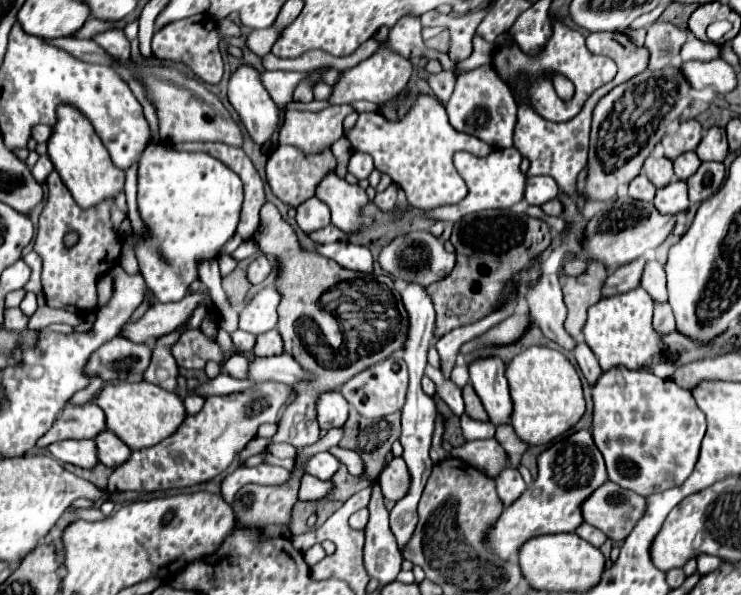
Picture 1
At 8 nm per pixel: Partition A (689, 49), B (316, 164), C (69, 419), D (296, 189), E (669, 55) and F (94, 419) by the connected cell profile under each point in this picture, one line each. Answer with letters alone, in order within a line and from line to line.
A
B D
C F
E

